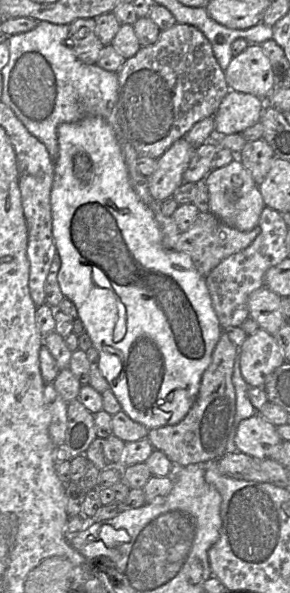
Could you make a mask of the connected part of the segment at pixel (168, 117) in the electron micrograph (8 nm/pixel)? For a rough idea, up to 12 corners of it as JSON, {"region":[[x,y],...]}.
{"region":[[176,23],[127,59],[117,118],[158,159],[230,91],[205,35]]}

